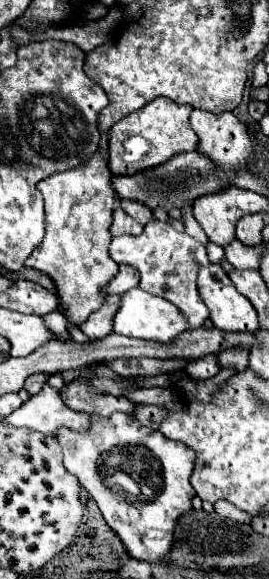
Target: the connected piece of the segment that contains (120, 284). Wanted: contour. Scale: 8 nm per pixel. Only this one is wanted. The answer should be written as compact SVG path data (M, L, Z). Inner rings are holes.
M120 265L118 275L108 283L108 293L110 295L114 295L114 293L122 295L128 289L138 287L138 281L140 281L140 275L138 275L138 271L132 265Z

